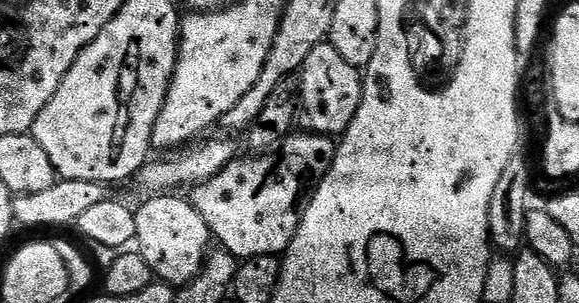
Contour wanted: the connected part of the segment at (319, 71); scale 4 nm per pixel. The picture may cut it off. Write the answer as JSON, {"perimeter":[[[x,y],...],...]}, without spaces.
{"perimeter":[[[322,43],[307,55],[299,70],[299,121],[310,133],[326,135],[344,134],[345,128],[355,119],[355,111],[359,111],[361,87],[363,84],[362,70],[351,67],[339,51],[328,43]]]}

